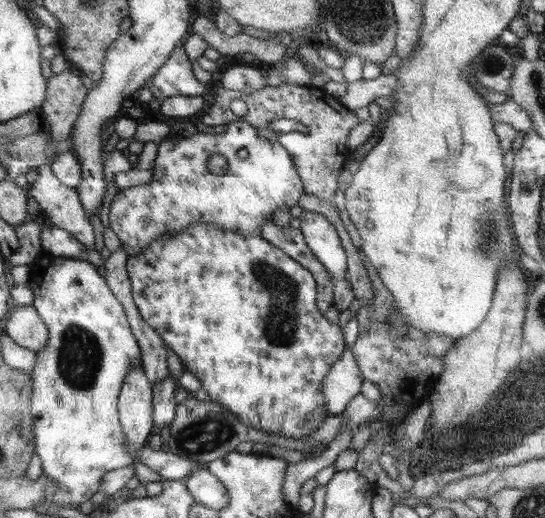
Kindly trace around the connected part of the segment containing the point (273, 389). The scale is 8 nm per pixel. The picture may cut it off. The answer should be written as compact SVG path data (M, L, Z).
M194 222L182 231L167 233L159 237L143 253L128 257L125 266L132 283L133 300L139 309L139 314L158 332L165 345L181 359L184 369L189 370L200 380L202 389L208 393L211 401L218 402L222 407L240 417L242 424L262 429L268 434L303 439L314 431L318 431L322 422L329 416L327 401L321 392L322 382L348 344L343 338L343 329L338 324L330 323L324 314L318 311L318 285L310 271L261 235L231 233L231 231L224 231L221 227L204 224L204 222Z

